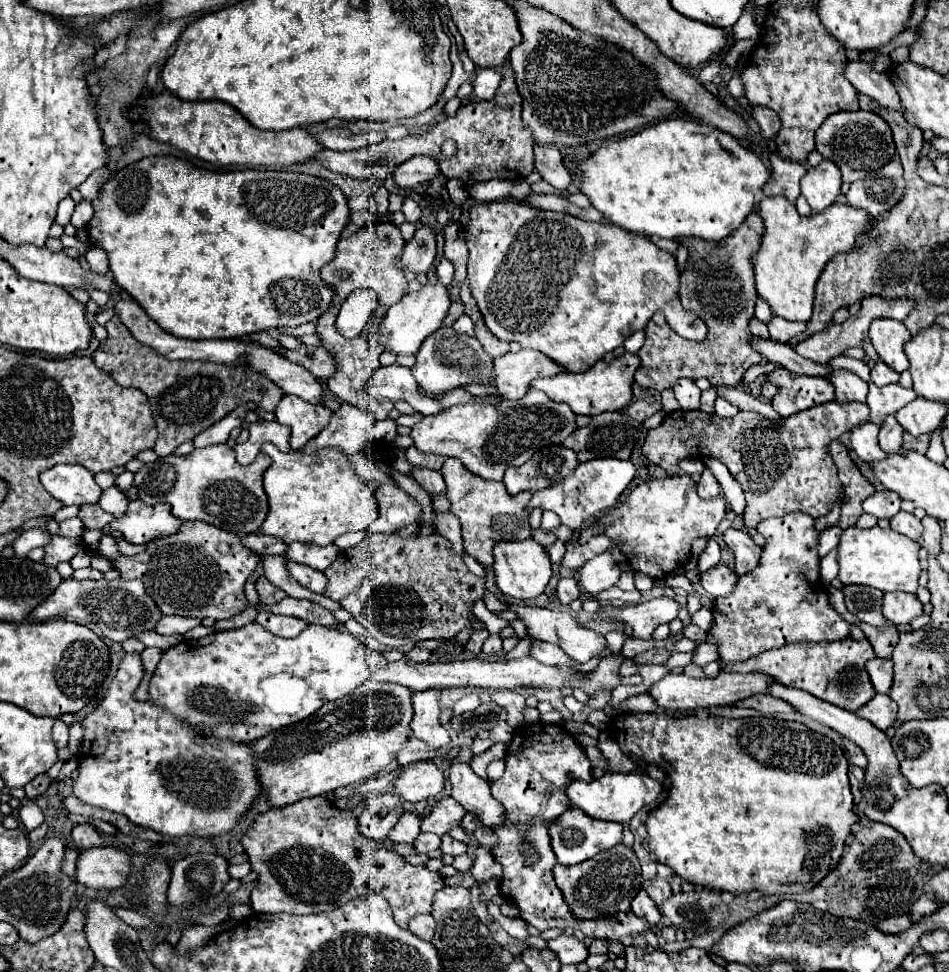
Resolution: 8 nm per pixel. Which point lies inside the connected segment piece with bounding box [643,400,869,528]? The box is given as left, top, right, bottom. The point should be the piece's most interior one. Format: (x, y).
(782, 469)

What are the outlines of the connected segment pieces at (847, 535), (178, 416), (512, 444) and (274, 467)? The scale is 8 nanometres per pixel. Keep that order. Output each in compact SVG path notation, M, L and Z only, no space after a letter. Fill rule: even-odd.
M849 526L843 530L839 546L837 546L837 562L839 562L839 580L843 584L863 584L873 586L883 592L917 592L919 580L919 558L917 558L919 544L893 532L891 528L857 528Z
M113 316L105 328L109 336L93 352L93 358L97 366L107 370L119 386L135 386L145 396L151 396L151 412L159 432L159 438L153 446L157 456L173 454L179 444L213 426L241 402L253 400L263 410L273 412L281 400L281 390L271 380L257 372L247 372L241 364L225 366L193 360L171 362L153 348L139 344L117 316Z
M529 390L523 398L519 400L501 400L501 404L491 406L491 404L463 404L463 406L451 406L443 414L437 416L425 416L419 424L413 426L411 438L415 442L415 448L421 452L431 452L431 454L441 454L441 456L451 456L463 462L463 466L487 480L503 480L503 474L507 468L521 466L525 464L533 452L537 452L543 446L549 444L561 444L571 432L575 430L575 414L567 404L557 404L545 396L545 392Z
M265 442L261 452L269 454L273 464L263 474L263 488L269 500L269 512L261 524L261 532L291 542L305 542L315 546L329 546L333 540L347 532L367 530L377 518L379 506L375 500L375 488L349 468L345 454L319 452L317 456L305 456L301 452L279 452L277 446Z

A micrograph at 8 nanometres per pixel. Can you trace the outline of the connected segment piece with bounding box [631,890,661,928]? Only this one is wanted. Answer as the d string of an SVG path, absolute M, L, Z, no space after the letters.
M639 890L639 894L633 898L631 902L631 912L643 920L647 920L651 924L651 928L655 928L661 920L661 912L659 908L653 904L653 900L647 896L647 892Z

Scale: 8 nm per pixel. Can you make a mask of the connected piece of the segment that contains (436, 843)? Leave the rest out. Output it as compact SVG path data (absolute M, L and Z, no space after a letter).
M421 834L421 836L417 836L417 840L413 842L413 846L417 848L417 852L421 852L421 854L425 854L425 852L431 852L431 850L437 850L439 846L441 846L441 836L437 836L437 834Z

